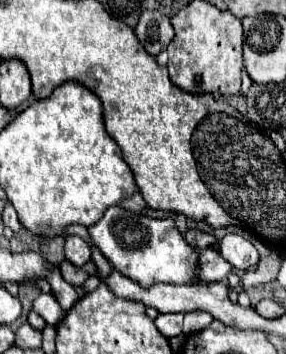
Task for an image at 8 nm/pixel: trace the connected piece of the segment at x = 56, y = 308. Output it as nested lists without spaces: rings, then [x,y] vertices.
[[[41,294],[39,298],[35,298],[33,310],[35,310],[47,324],[53,324],[53,326],[57,326],[59,320],[63,318],[63,310],[61,310],[61,306],[59,306],[59,302],[55,300],[53,294]]]

